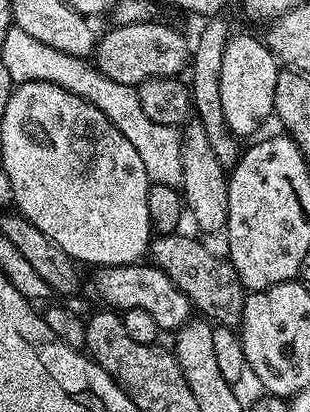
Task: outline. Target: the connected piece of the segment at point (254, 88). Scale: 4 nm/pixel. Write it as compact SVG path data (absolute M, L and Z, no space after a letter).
M242 33L231 36L224 47L224 63L220 67L220 105L224 107L224 119L235 137L253 138L258 128L274 117L274 96L280 62L265 40Z

